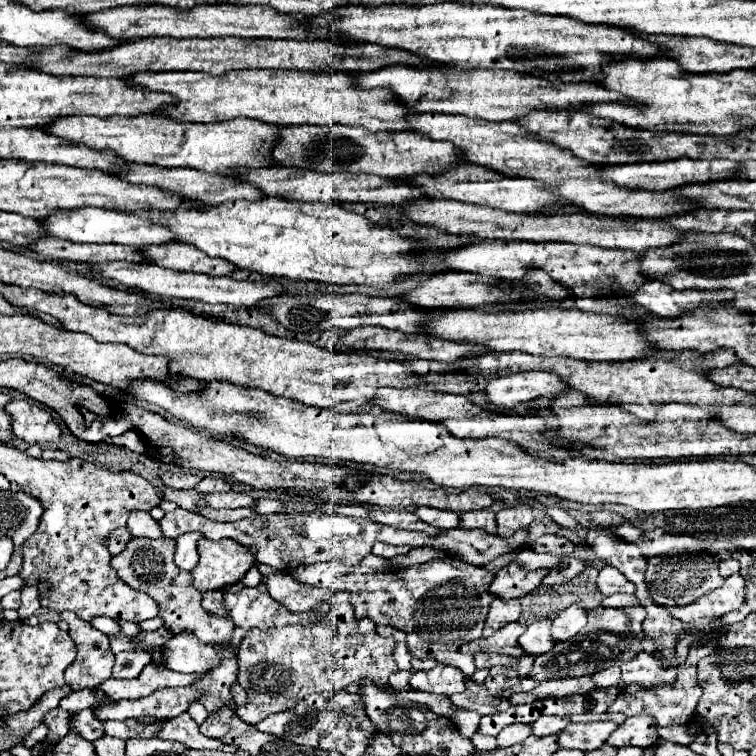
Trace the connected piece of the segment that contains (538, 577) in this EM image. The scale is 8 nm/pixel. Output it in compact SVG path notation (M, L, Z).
M513 562L497 572L489 590L503 600L521 598L525 594L531 594L541 584L543 576L547 576L547 572L549 572L547 568L539 568L531 572L531 570L525 570L521 564Z

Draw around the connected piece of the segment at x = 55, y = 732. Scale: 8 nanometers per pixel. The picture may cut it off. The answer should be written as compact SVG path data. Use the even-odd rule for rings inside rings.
M61 708L49 710L49 712L45 714L43 724L49 728L49 732L47 732L47 742L49 742L49 744L57 744L57 740L61 740L61 738L69 732L67 712L61 710Z

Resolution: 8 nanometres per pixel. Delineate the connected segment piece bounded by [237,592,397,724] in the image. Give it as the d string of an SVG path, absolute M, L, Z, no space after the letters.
M337 592L331 602L325 602L315 608L315 612L319 612L321 618L313 628L285 626L285 628L269 628L267 632L261 630L247 632L245 640L239 646L237 660L239 660L239 684L249 694L249 704L239 706L237 716L241 716L247 724L257 724L271 714L297 706L301 698L313 692L343 690L347 688L347 684L359 682L361 678L387 682L389 674L397 670L397 664L393 660L393 640L381 638L375 632L375 624L371 620L357 620L349 608L353 608L349 602L349 594Z

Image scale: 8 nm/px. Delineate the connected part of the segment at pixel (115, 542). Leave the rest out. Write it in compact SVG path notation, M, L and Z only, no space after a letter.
M119 528L119 530L115 530L113 534L109 534L109 540L107 540L107 550L111 552L111 556L119 554L119 552L125 548L127 540L131 540L131 534L129 534L125 528Z

